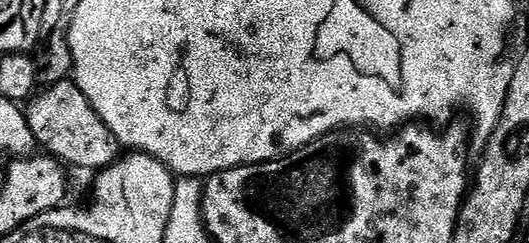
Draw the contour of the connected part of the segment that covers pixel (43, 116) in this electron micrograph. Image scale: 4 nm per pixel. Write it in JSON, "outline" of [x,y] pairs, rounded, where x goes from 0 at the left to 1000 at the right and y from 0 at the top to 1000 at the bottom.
{"outline":[[[127,325],[102,354],[81,362],[47,436],[49,502],[60,539],[66,584],[79,597],[93,642],[123,671],[142,679],[147,695],[178,695],[191,704],[216,675],[227,646],[227,601],[212,539],[181,473],[174,424],[151,374],[138,329]]]}

